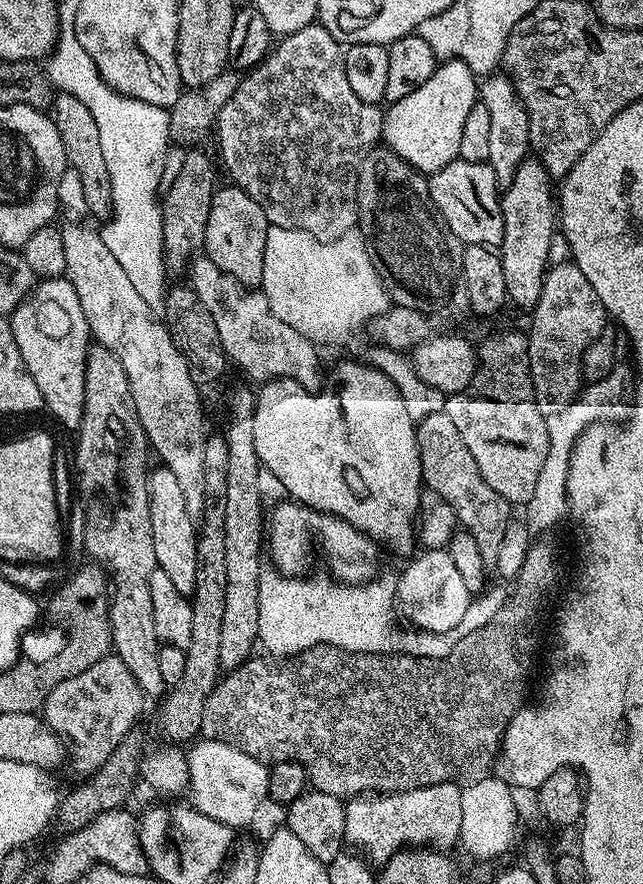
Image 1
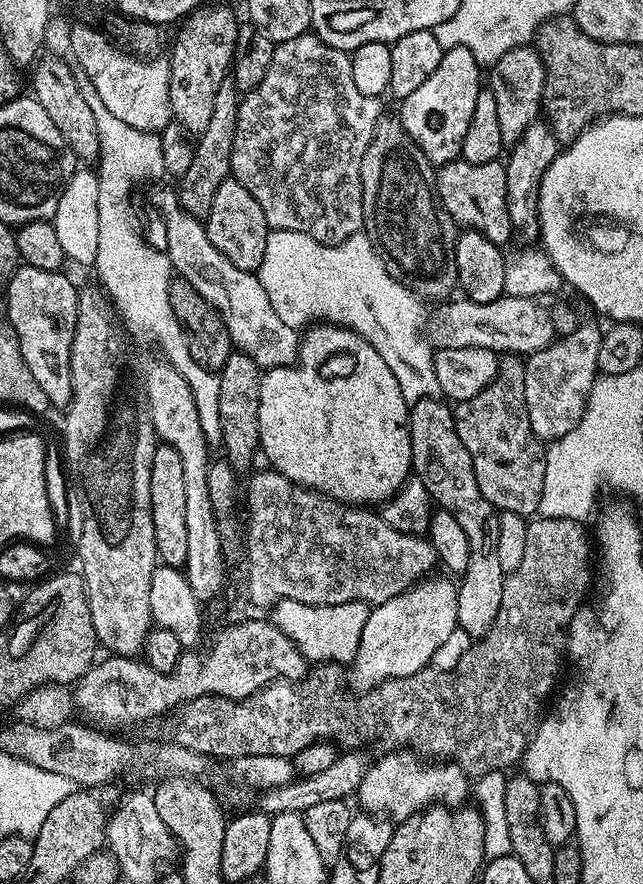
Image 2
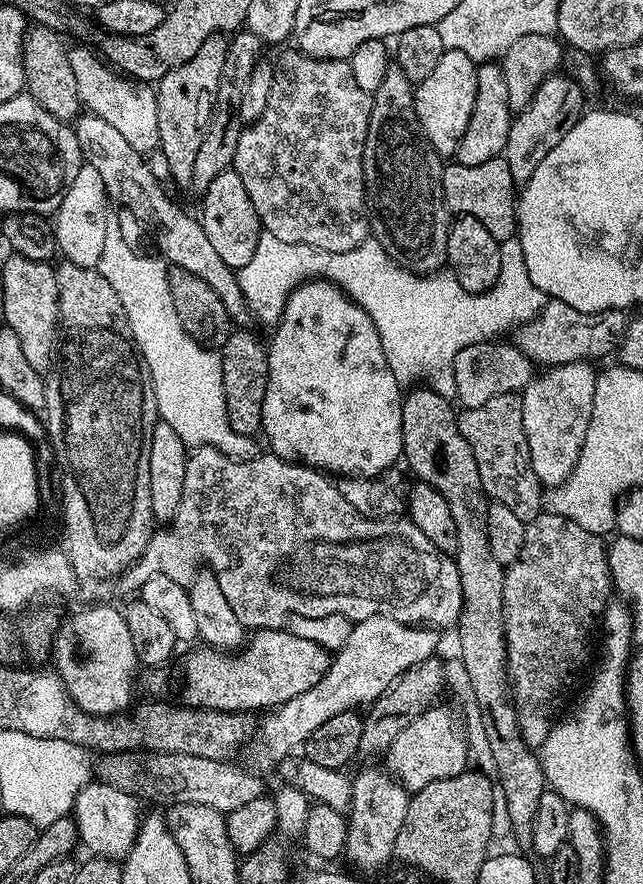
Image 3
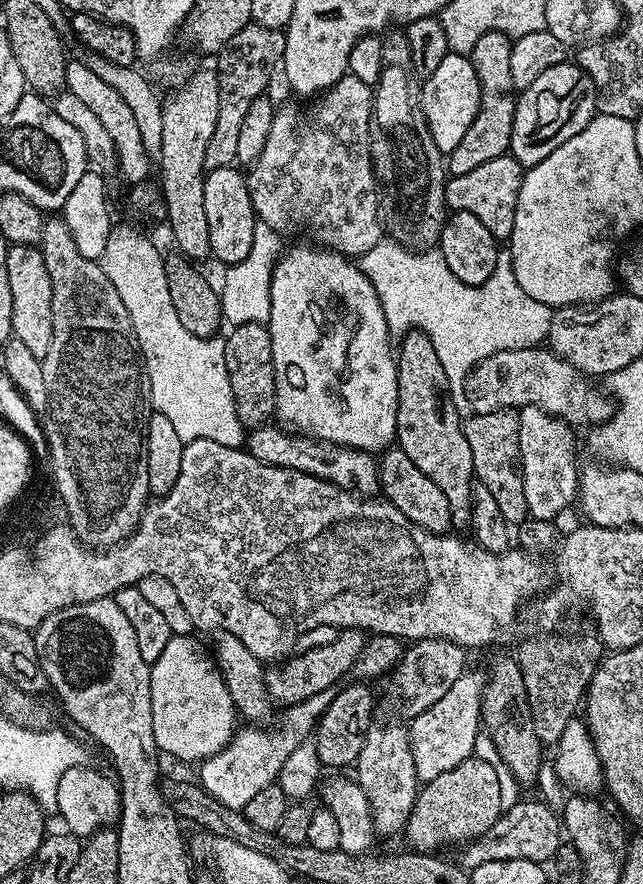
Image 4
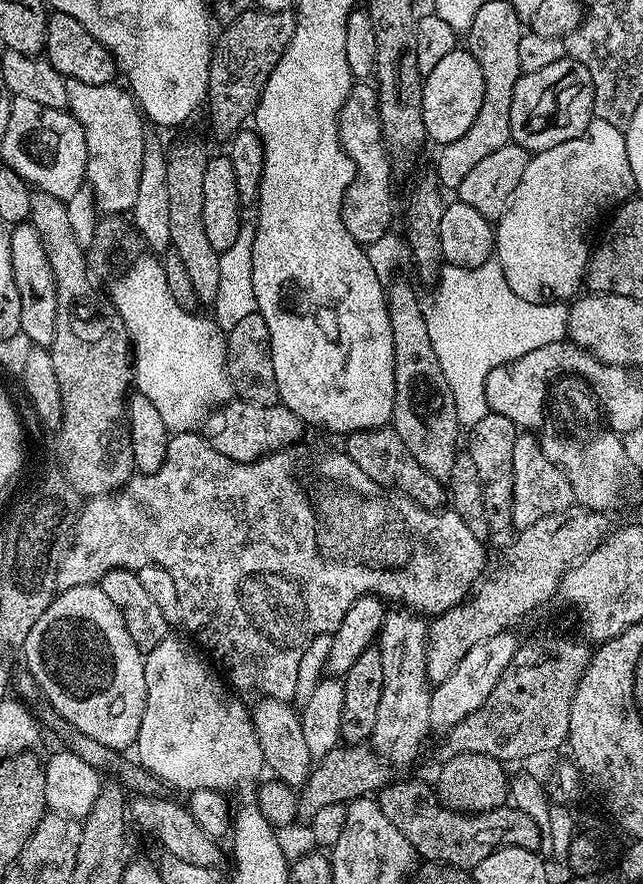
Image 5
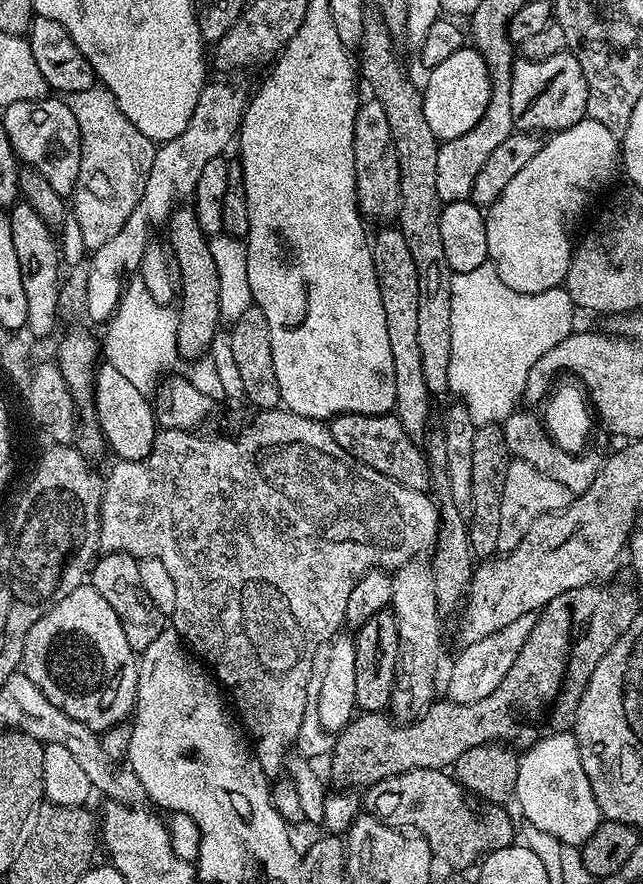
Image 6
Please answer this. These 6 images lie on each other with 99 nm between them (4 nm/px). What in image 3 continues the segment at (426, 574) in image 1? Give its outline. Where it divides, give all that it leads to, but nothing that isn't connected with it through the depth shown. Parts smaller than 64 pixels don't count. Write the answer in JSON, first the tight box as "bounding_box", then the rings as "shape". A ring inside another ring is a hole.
{"bounding_box":[250,616,437,765],"shape":[[[371,616],[355,621],[350,638],[335,649],[332,665],[326,670],[322,682],[265,715],[268,717],[261,722],[257,732],[255,729],[250,740],[253,758],[260,764],[279,765],[281,760],[293,755],[291,752],[295,748],[296,751],[303,749],[310,734],[314,734],[322,722],[330,722],[330,718],[338,714],[372,704],[403,672],[410,670],[410,666],[418,666],[418,662],[437,655],[436,636],[437,633],[427,626],[403,624],[389,616]]]}

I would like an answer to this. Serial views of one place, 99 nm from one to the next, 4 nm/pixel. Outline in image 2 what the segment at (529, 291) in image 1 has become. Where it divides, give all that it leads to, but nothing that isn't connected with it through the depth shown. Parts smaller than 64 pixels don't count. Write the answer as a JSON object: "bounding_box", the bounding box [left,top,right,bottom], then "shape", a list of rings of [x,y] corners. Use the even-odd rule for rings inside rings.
{"bounding_box":[506,123,558,242],"shape":[[[547,123],[532,124],[522,134],[517,144],[511,145],[506,156],[506,210],[510,210],[510,226],[514,229],[515,239],[520,242],[536,242],[540,238],[540,223],[538,222],[538,190],[542,182],[542,174],[554,162],[558,151],[558,141]]]}

